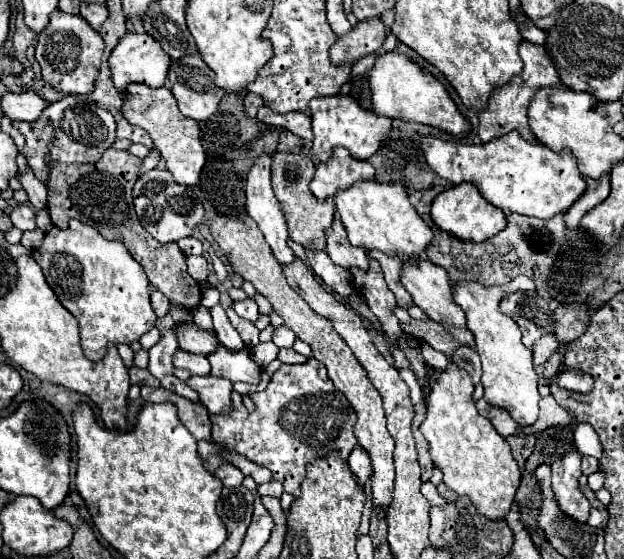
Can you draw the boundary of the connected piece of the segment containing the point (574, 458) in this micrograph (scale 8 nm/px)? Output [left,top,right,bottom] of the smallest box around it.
[552,450,590,522]

